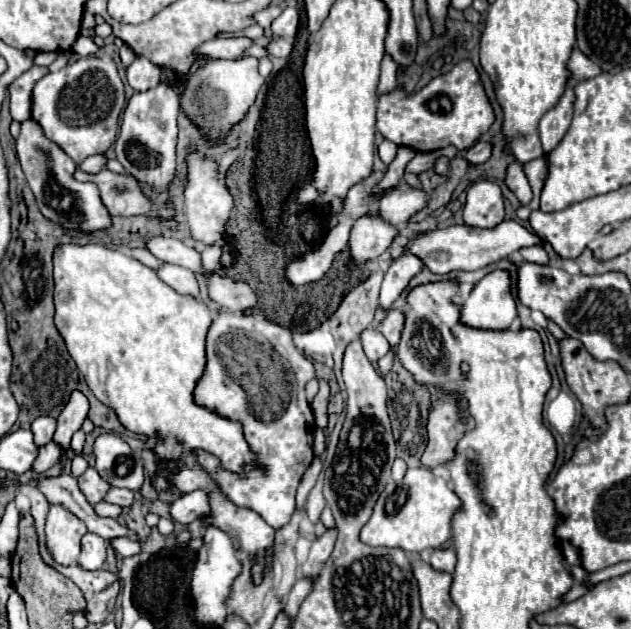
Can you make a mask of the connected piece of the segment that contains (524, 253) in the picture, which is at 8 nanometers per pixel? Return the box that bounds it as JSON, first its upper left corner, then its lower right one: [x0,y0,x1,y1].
[518,246,549,265]

